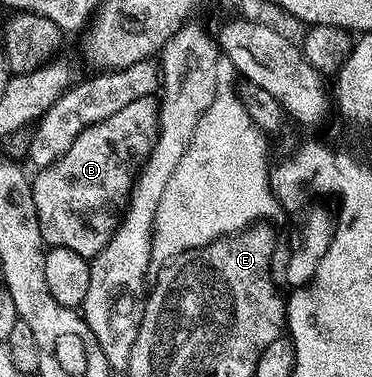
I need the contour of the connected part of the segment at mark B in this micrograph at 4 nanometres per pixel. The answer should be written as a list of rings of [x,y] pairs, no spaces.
[[[154,95],[138,98],[137,101],[122,107],[115,114],[89,125],[73,140],[73,144],[48,168],[40,168],[31,180],[33,206],[37,206],[37,218],[41,226],[41,238],[44,245],[53,248],[73,250],[88,258],[96,256],[113,238],[119,228],[120,219],[131,198],[131,187],[135,185],[143,164],[151,156],[156,140],[159,139],[160,101]]]

